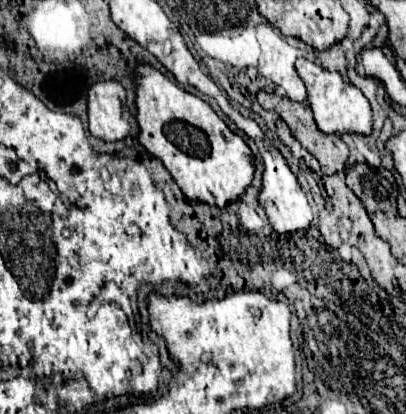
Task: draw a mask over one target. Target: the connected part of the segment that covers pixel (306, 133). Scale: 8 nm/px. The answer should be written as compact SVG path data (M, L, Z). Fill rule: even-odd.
M258 92L258 104L264 110L274 110L288 124L292 136L320 162L324 174L334 174L334 172L344 170L346 160L348 160L348 146L342 142L342 138L338 134L324 134L324 132L320 132L318 126L316 126L316 122L314 122L314 118L312 118L312 110L306 104L294 102L294 100L286 98L286 96L268 94L268 92Z

